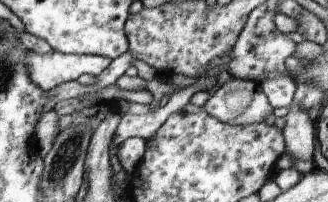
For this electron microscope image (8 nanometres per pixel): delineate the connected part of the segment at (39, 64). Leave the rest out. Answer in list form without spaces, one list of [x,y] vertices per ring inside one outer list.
[[[25,48],[23,56],[28,61],[30,80],[44,92],[62,83],[76,81],[82,74],[98,77],[111,63],[111,59],[102,55],[64,54],[56,49],[39,53]]]

